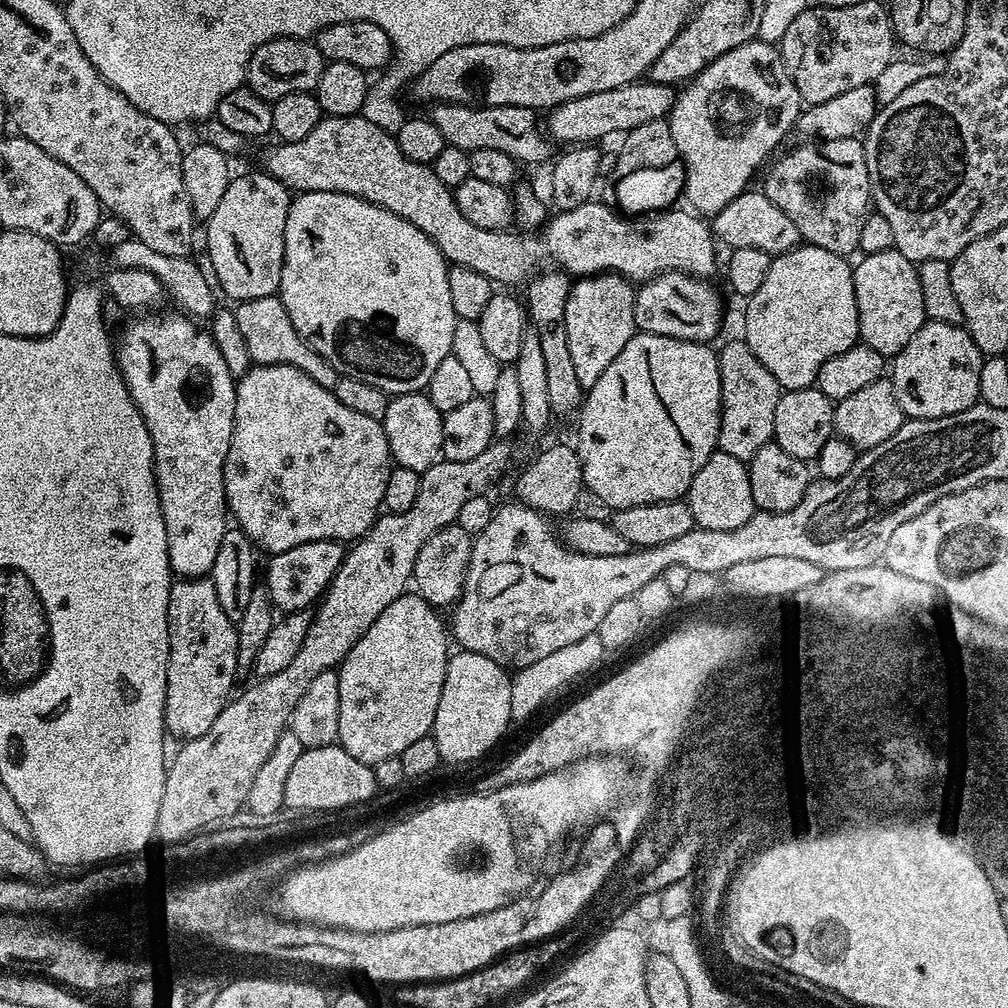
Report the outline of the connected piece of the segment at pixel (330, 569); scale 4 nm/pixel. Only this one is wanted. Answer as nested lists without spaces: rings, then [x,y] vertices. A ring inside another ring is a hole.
[[[319,540],[294,546],[285,552],[277,552],[268,564],[268,573],[263,573],[262,584],[268,597],[272,600],[273,609],[281,613],[301,612],[303,608],[312,608],[328,591],[328,585],[336,577],[340,563],[344,561],[346,548],[339,540]]]

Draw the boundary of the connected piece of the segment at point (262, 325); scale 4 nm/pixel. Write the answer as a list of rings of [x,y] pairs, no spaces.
[[[279,295],[241,300],[235,305],[234,311],[238,331],[246,342],[246,350],[250,350],[253,365],[294,366],[302,370],[302,374],[310,374],[310,378],[314,378],[318,386],[335,389],[341,377],[340,373],[322,358],[322,354],[318,354],[301,338],[298,330],[294,330],[294,322],[290,322],[290,314],[286,314],[286,306],[280,301]]]

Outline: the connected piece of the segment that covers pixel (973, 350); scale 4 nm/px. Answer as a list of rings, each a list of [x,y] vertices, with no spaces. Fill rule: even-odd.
[[[928,320],[890,360],[890,379],[894,398],[902,406],[905,417],[913,420],[946,418],[971,408],[980,398],[978,374],[982,357],[970,338],[967,328]]]

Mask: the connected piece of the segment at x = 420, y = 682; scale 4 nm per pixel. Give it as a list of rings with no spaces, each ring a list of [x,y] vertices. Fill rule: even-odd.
[[[405,594],[394,598],[394,602],[390,602],[390,606],[386,606],[386,610],[382,610],[382,614],[378,614],[378,618],[374,618],[374,626],[370,626],[370,630],[366,630],[366,634],[362,634],[362,638],[358,638],[358,642],[350,650],[350,654],[346,654],[346,658],[338,665],[338,675],[340,677],[340,705],[338,706],[338,744],[344,748],[354,758],[358,758],[358,762],[375,766],[378,762],[382,762],[391,756],[399,756],[402,750],[406,750],[406,746],[410,746],[410,742],[418,742],[418,738],[429,735],[432,731],[432,723],[436,717],[438,710],[438,698],[442,698],[442,686],[446,678],[446,670],[448,669],[448,657],[450,655],[450,636],[446,631],[446,624],[440,621],[441,613],[433,608],[431,604],[418,594]]]

